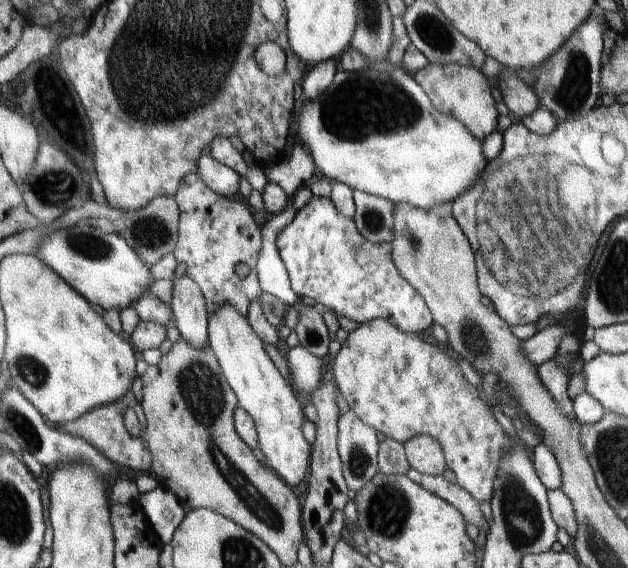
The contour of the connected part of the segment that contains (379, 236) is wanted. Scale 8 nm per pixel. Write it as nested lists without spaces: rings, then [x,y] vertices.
[[[354,190],[353,199],[356,205],[354,222],[358,232],[374,244],[392,243],[395,239],[394,203],[361,190]]]

